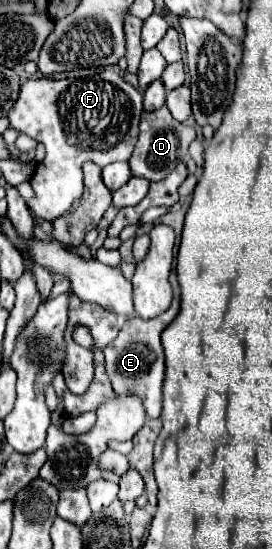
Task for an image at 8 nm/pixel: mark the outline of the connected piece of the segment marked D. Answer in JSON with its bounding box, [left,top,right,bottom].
[129,107,195,181]

